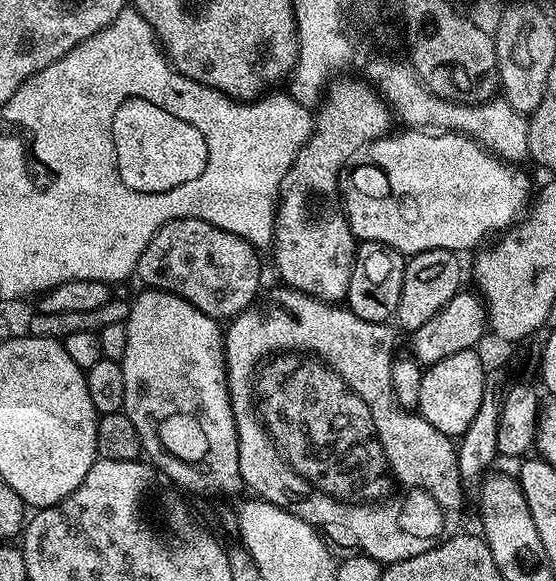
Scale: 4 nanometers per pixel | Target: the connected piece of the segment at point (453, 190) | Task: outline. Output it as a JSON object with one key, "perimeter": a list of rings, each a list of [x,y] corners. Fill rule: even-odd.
{"perimeter":[[[404,130],[401,136],[395,136],[395,134],[389,134],[384,137],[383,140],[375,140],[372,142],[376,148],[376,160],[378,164],[388,172],[390,176],[390,182],[392,182],[392,188],[396,188],[396,194],[392,194],[392,210],[396,212],[390,212],[390,214],[378,214],[378,220],[368,220],[368,214],[364,216],[347,216],[348,225],[352,228],[352,235],[356,237],[357,241],[363,242],[365,240],[373,240],[379,244],[385,244],[391,248],[396,248],[398,251],[405,254],[415,254],[422,251],[430,250],[444,250],[455,252],[457,254],[464,254],[467,248],[475,249],[480,239],[483,238],[487,232],[496,232],[500,234],[505,231],[521,215],[522,209],[529,203],[530,192],[528,196],[528,176],[524,170],[519,170],[517,167],[511,166],[505,161],[495,157],[487,148],[480,147],[475,140],[471,140],[469,136],[461,136],[458,132],[446,132],[443,130]]]}

